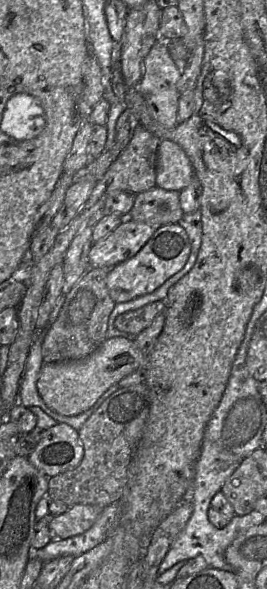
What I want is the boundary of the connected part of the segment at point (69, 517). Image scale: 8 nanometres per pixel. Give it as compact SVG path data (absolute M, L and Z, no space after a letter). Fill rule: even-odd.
M75 504L58 516L53 516L49 528L54 539L65 539L84 533L97 520L102 509L86 504Z

